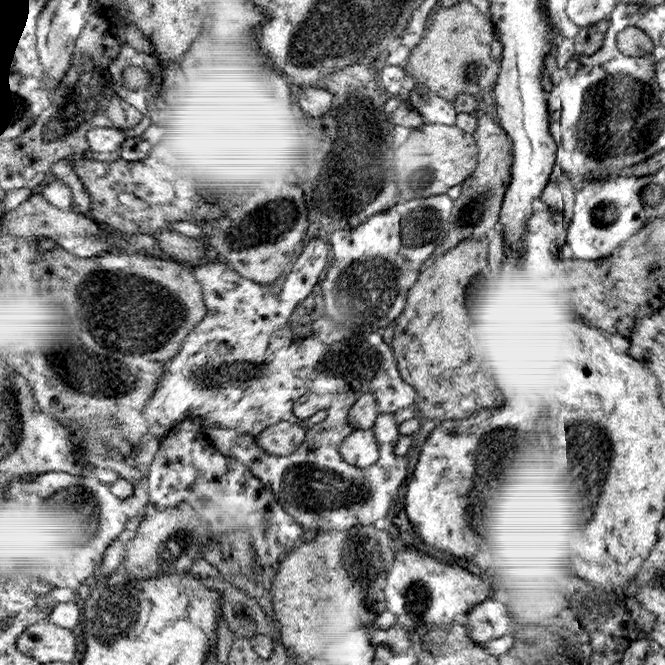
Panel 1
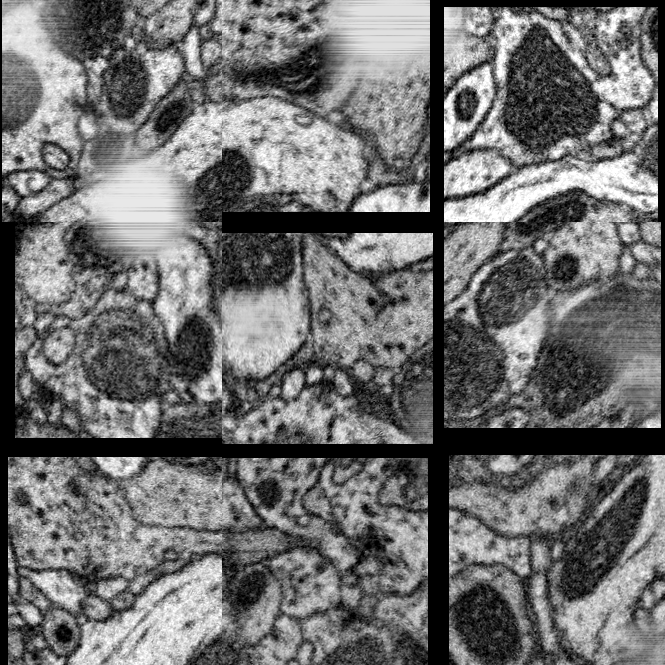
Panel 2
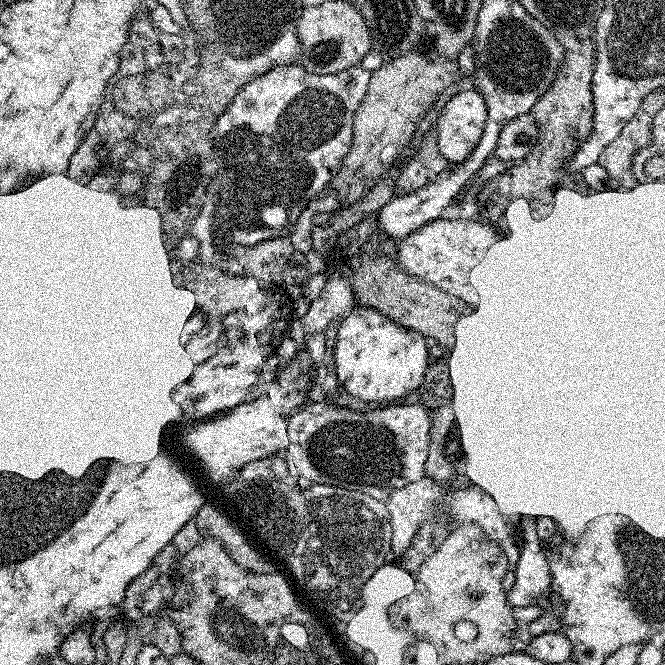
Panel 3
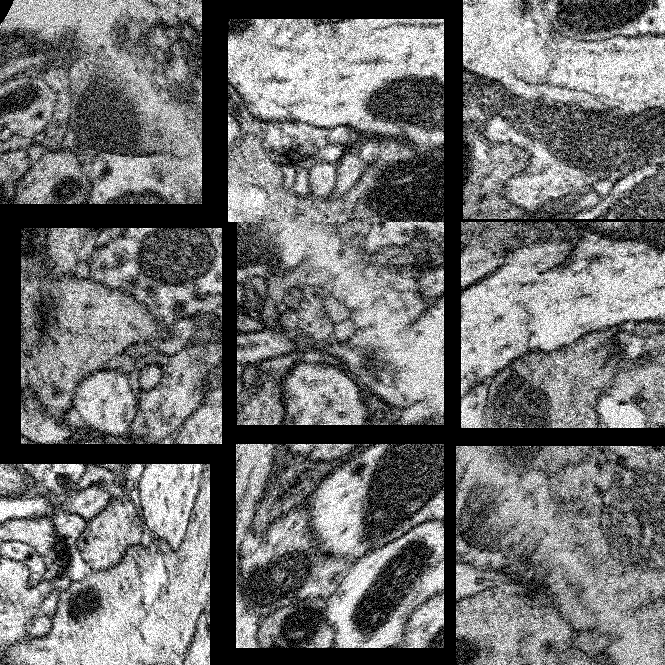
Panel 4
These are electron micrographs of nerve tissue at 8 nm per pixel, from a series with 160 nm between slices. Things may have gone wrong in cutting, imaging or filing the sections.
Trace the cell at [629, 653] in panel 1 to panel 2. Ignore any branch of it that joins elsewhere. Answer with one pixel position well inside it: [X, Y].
[25, 182]

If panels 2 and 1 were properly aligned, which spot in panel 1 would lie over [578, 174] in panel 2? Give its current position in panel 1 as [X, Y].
[539, 142]

